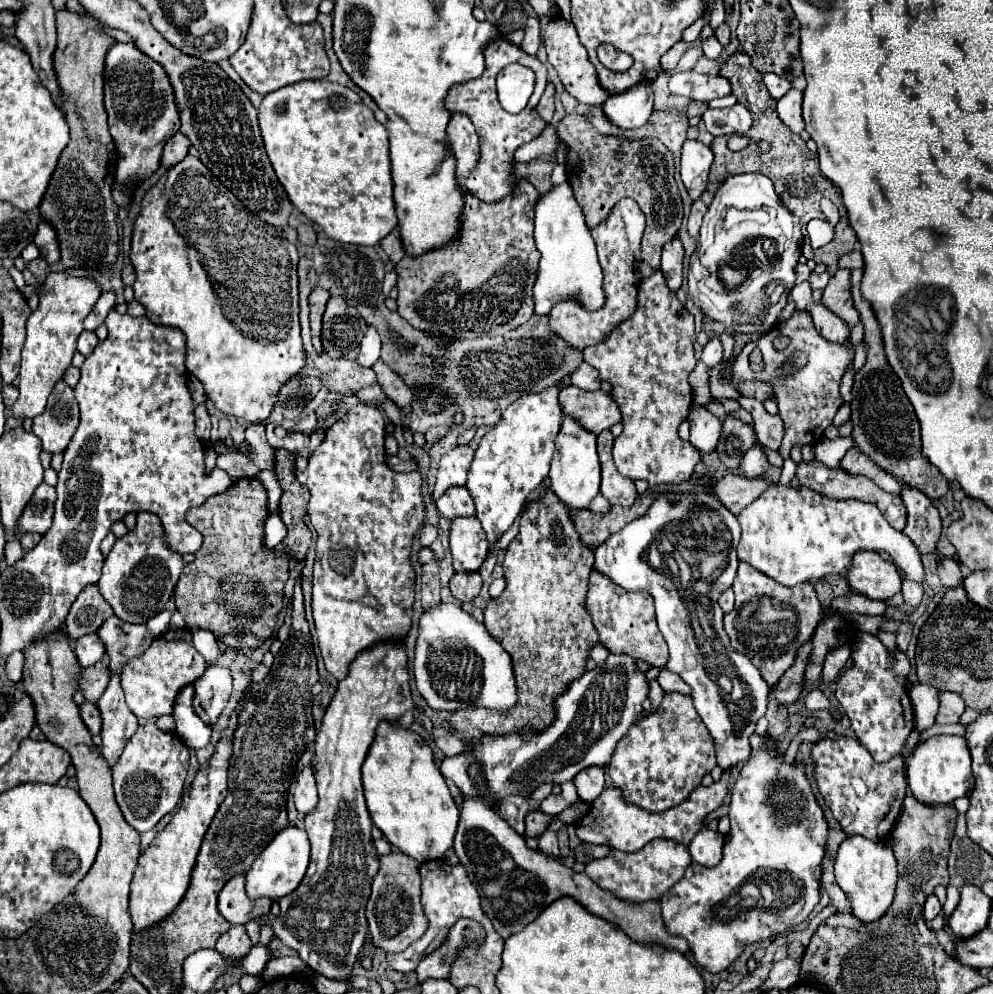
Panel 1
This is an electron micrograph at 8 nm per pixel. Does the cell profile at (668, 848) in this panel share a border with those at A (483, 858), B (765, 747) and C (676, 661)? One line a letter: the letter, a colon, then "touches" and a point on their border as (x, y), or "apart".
A: touches (615, 894)
B: touches (677, 881)
C: apart

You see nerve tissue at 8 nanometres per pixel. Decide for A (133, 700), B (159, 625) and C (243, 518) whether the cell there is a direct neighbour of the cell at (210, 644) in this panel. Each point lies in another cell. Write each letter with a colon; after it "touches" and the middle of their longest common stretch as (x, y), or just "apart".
A: touches (196, 649)
B: apart
C: touches (206, 629)

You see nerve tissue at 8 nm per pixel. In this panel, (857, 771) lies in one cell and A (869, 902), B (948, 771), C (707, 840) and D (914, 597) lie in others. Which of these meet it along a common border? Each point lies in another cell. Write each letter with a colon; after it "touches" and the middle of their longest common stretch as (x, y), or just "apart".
A: touches (866, 838)
B: touches (905, 776)
C: apart
D: apart

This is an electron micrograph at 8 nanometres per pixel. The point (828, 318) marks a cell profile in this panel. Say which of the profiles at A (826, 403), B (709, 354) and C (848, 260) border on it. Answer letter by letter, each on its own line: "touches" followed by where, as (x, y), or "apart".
A: touches (819, 332)
B: apart
C: apart

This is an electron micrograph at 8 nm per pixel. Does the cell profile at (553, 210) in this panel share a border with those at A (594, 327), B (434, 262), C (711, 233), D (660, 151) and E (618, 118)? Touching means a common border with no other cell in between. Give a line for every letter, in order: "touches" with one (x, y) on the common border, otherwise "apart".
A: touches (602, 284)
B: touches (537, 251)
C: apart
D: touches (578, 204)
E: apart

